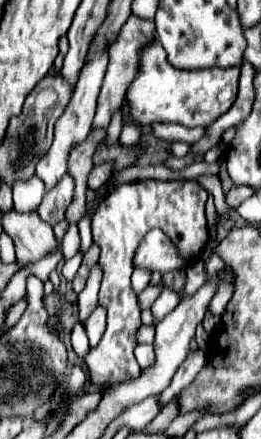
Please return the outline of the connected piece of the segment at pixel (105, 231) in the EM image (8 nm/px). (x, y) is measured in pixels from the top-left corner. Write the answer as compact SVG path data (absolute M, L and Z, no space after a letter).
M138 180L114 188L96 208L92 216L92 236L100 246L100 268L102 268L102 286L100 286L100 306L106 308L106 332L96 350L90 350L86 356L88 378L94 386L106 392L110 386L128 382L130 378L138 378L142 368L136 362L134 348L138 344L136 330L142 326L140 320L140 304L138 296L132 290L130 274L132 274L132 258L142 244L144 236L152 228L160 228L168 238L172 238L182 256L188 262L198 260L196 256L202 252L208 230L204 204L208 200L208 192L200 188L194 180Z

